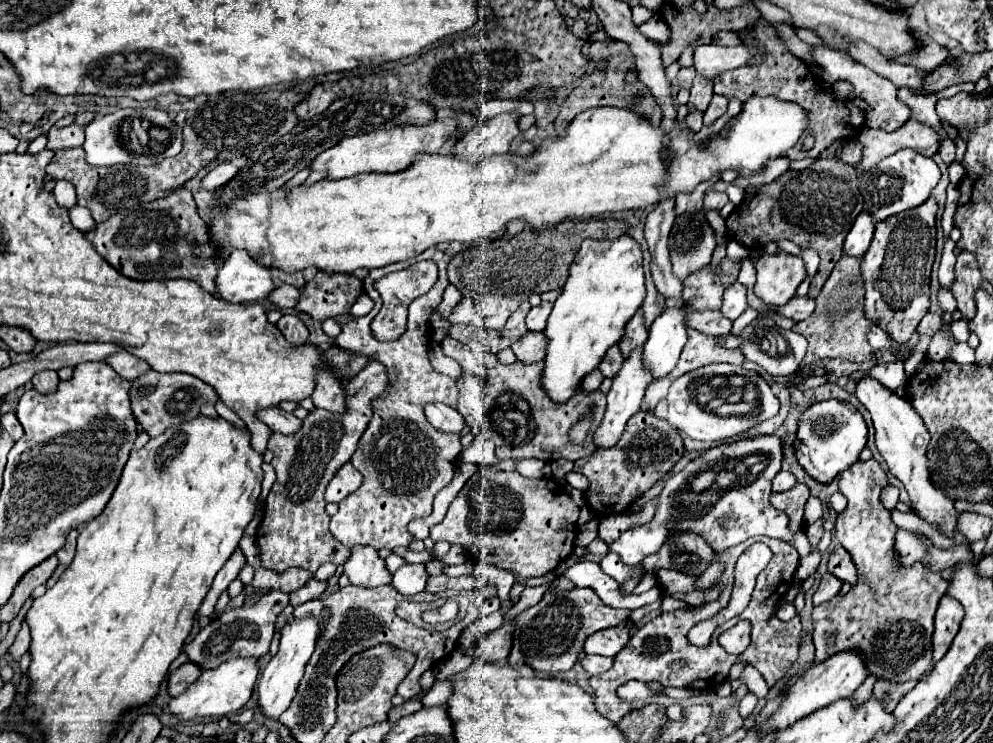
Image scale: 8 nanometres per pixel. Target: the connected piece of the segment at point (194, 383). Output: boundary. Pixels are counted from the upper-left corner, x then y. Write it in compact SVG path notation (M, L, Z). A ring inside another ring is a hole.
M150 370L148 374L132 380L132 390L130 390L130 400L132 400L132 410L142 424L142 428L154 438L162 434L166 428L180 424L184 418L194 418L200 414L202 404L214 404L218 400L218 394L208 386L206 382L200 382L198 378L192 378L190 374L160 374L156 370Z

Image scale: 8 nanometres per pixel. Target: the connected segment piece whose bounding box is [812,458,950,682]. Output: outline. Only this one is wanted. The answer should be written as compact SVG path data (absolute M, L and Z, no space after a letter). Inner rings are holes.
M874 458L866 462L858 460L854 466L844 470L838 476L838 484L840 492L848 498L848 506L836 518L836 538L850 552L858 568L858 584L852 586L848 594L836 594L832 600L814 606L812 638L816 646L816 664L840 650L860 648L866 656L870 674L876 674L878 678L890 678L894 682L922 678L932 666L930 638L934 632L934 612L940 598L948 592L950 582L942 578L940 570L928 570L928 566L920 566L920 562L916 562L916 566L896 566L896 550L892 550L892 542L896 538L898 526L894 524L890 510L886 510L880 502L880 494L888 486L888 476Z

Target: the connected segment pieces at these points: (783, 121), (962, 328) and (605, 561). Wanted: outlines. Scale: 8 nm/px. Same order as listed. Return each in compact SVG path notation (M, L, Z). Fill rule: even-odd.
M752 96L744 102L742 112L732 116L732 124L724 136L718 132L706 140L694 142L694 132L688 126L680 128L678 120L674 122L674 128L666 132L662 126L654 126L646 118L640 118L640 114L632 114L632 110L598 106L596 110L580 112L566 126L564 136L544 138L534 154L526 158L508 152L484 158L480 164L470 164L448 152L418 154L408 170L396 174L368 172L342 180L320 180L308 188L296 186L292 190L278 188L268 194L252 194L246 200L232 202L232 206L212 218L214 228L210 228L210 244L196 248L196 256L208 258L214 256L214 250L222 256L235 248L242 248L260 264L282 268L286 272L316 266L326 272L348 274L356 268L370 270L414 258L440 242L472 244L482 238L494 238L504 232L506 224L518 218L526 220L528 230L540 234L572 218L592 218L628 208L656 206L656 202L662 202L664 198L676 198L680 192L686 194L696 190L696 186L714 176L722 178L726 170L736 170L742 178L758 174L770 160L776 160L790 150L800 140L806 126L808 112L796 102L784 102L772 96ZM666 138L670 140L668 146L664 146ZM664 152L670 154L668 166L664 162Z
M964 318L952 320L950 330L952 330L952 334L954 334L954 338L956 338L958 342L966 342L968 336L970 336L970 328L968 328L968 322L966 322Z
M610 552L610 554L607 554L602 559L600 567L606 574L614 578L616 582L620 582L620 584L626 582L626 580L630 580L632 574L640 574L640 578L646 574L646 570L644 570L642 566L628 566L628 564L624 564L624 562L618 558L618 554L614 554L614 552Z

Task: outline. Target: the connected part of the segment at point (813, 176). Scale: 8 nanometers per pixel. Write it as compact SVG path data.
M822 158L822 160L816 160L806 170L800 170L800 172L788 170L770 184L748 186L744 202L736 206L736 210L726 218L726 228L732 240L744 244L750 250L762 250L768 242L778 242L782 238L792 240L802 248L814 248L820 254L818 272L830 272L842 256L844 238L852 228L856 216L862 212L862 206L864 206L864 200L860 198L856 170L850 164L842 162L840 158Z

